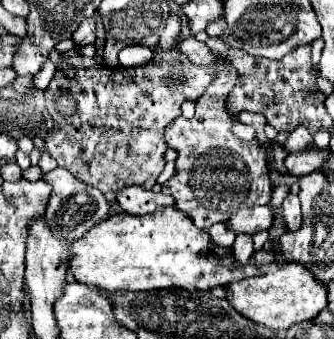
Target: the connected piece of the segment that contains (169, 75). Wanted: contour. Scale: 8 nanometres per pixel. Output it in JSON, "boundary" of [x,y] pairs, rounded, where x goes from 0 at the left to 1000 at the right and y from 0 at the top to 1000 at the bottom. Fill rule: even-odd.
{"boundary":[[[533,127],[503,156],[467,156],[467,139],[455,139],[461,168],[449,186],[401,204],[323,204],[311,192],[293,192],[281,168],[251,168],[234,150],[204,150],[192,156],[198,180],[222,192],[234,227],[228,233],[198,233],[192,221],[168,215],[144,263],[132,268],[138,280],[138,316],[150,339],[162,345],[168,381],[132,410],[141,440],[150,440],[150,457],[168,469],[168,481],[192,499],[204,499],[222,522],[240,534],[293,552],[305,569],[317,563],[365,563],[371,552],[389,546],[419,546],[431,558],[455,558],[473,516],[491,499],[491,445],[503,428],[491,428],[491,381],[497,369],[539,345],[539,310],[551,292],[593,292],[599,274],[629,251],[635,239],[635,198],[587,198],[575,192],[551,162],[533,156]],[[174,274],[210,274],[228,292],[228,322],[210,345],[186,339],[168,322],[168,280]]]}

